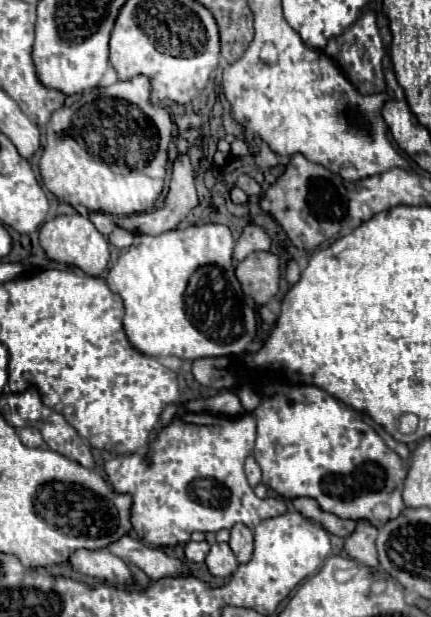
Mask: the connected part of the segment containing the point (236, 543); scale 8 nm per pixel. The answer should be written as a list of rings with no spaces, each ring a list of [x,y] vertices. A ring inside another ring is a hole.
[[[236,524],[230,530],[230,542],[228,544],[230,544],[236,560],[240,564],[246,564],[252,558],[252,552],[254,552],[254,534],[244,524]]]

